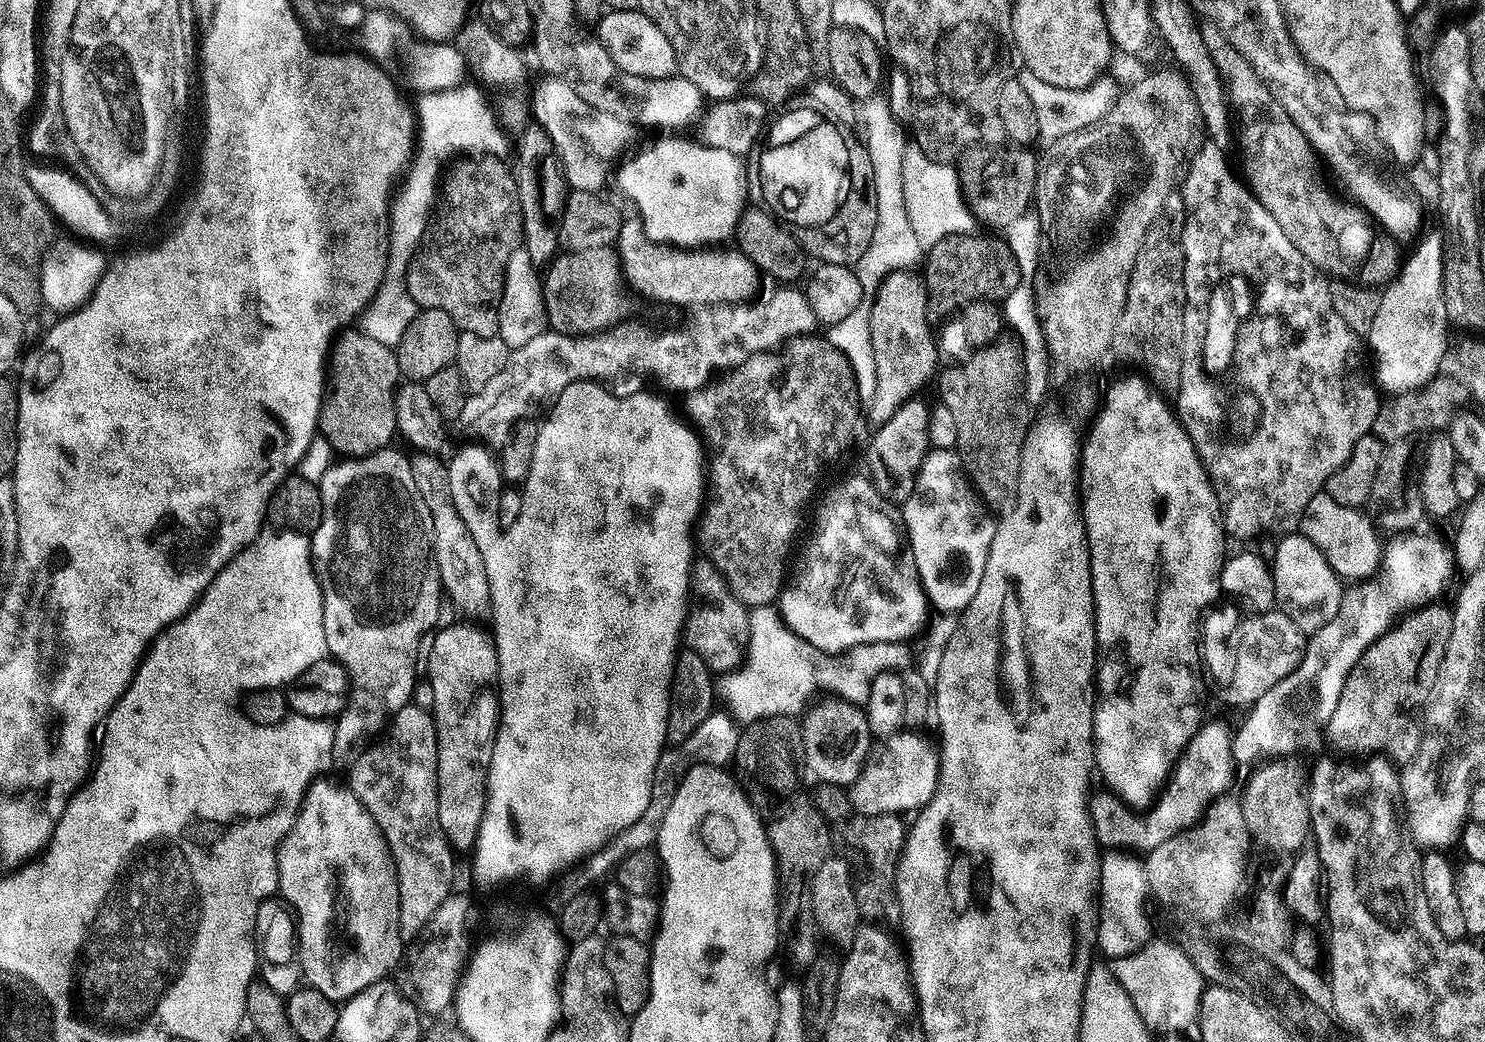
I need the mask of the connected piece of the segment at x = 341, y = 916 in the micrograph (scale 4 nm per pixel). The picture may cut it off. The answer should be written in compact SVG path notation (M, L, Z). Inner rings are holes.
M316 778L304 791L304 800L300 803L300 812L288 832L283 833L280 847L276 849L276 869L278 870L278 892L290 905L296 924L332 924L332 930L338 930L342 924L350 924L350 940L358 938L358 948L354 948L354 958L348 958L348 964L354 966L354 972L348 976L334 974L334 964L342 964L340 958L328 958L328 966L324 972L314 972L307 979L311 987L337 1002L343 1002L357 996L366 986L385 979L392 967L401 963L406 952L405 937L400 935L398 922L398 878L396 863L392 860L392 852L388 849L382 830L374 822L374 818L366 810L364 803L352 793L351 787L335 784L332 780Z

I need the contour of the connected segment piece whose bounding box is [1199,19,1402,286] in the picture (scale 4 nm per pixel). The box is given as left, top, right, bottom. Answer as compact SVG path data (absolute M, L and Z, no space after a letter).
M1205 19L1199 27L1217 74L1226 85L1227 103L1234 113L1234 120L1240 123L1242 176L1258 202L1274 214L1274 222L1286 230L1286 238L1290 238L1290 242L1294 242L1294 246L1298 246L1298 250L1302 250L1307 260L1321 272L1346 274L1347 279L1365 286L1392 283L1402 267L1396 240L1387 234L1376 236L1377 229L1363 208L1343 195L1335 196L1328 189L1320 173L1322 160L1306 134L1291 121L1268 85L1255 73L1254 66L1238 52L1218 25Z

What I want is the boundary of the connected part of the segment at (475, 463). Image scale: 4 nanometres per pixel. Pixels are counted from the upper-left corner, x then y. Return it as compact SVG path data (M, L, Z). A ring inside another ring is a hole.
M470 442L466 448L451 453L452 461L447 461L448 485L462 522L470 525L474 542L487 546L490 538L498 538L502 533L499 522L499 498L506 489L505 477L501 473L501 461L487 447Z

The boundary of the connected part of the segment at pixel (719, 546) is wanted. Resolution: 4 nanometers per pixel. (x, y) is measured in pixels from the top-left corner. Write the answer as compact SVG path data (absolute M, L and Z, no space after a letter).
M808 334L803 338L792 338L787 341L775 354L760 352L760 360L752 360L752 364L744 364L732 380L724 380L724 384L716 384L716 388L708 388L708 396L696 404L696 419L693 420L695 431L698 433L703 447L706 449L706 499L698 523L694 528L694 540L703 555L716 567L717 573L728 583L727 591L741 600L749 609L772 606L780 599L781 592L786 587L784 575L788 572L788 555L792 552L792 543L804 524L804 511L808 503L816 496L820 488L820 479L824 471L851 446L856 440L856 431L862 420L862 399L856 385L856 376L852 364L841 349L836 349L823 335Z

